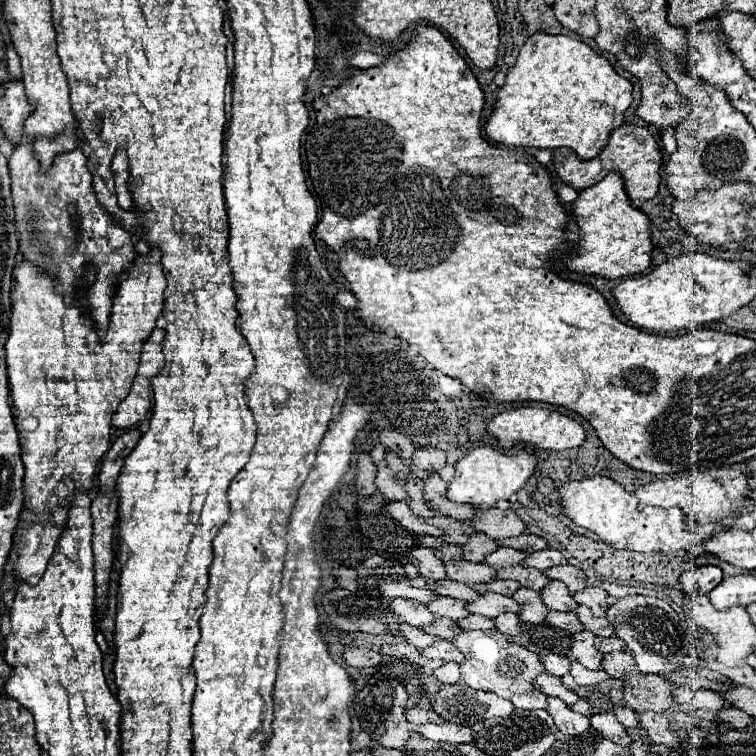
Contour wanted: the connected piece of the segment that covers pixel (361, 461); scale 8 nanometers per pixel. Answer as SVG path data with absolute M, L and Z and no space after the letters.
M360 454L358 458L358 476L356 476L356 488L364 496L374 496L378 494L378 486L374 482L376 478L376 464L368 454Z

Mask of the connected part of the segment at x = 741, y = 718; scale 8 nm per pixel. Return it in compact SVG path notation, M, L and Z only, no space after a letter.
M734 706L724 708L724 710L716 716L716 720L718 720L720 724L728 726L728 728L748 728L748 726L754 724L754 718L752 718L752 716L748 716L746 712L742 712L740 708L734 708Z

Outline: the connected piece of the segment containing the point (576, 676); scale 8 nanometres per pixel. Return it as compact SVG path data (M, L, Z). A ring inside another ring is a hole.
M572 662L572 670L570 674L566 674L562 678L562 682L568 688L576 688L576 686L592 686L592 684L600 684L608 678L608 674L604 670L588 670L586 666L582 666L580 662Z

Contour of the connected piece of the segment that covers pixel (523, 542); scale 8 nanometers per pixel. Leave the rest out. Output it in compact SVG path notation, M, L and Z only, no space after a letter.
M522 534L522 536L516 536L516 538L504 538L504 540L500 540L500 544L516 548L516 550L524 550L524 552L534 552L534 550L542 550L542 548L550 546L546 538L534 536L534 534Z

